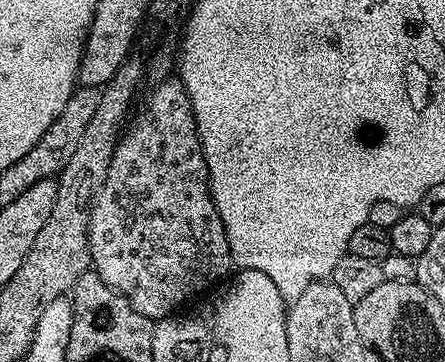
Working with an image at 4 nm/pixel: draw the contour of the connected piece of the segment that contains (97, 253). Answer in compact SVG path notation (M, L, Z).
M164 79L159 82L160 86L153 91L148 99L148 106L144 114L131 122L130 128L123 134L123 137L116 144L114 155L108 161L108 174L104 185L96 194L96 200L92 205L92 214L88 225L89 251L91 253L91 268L108 284L108 286L120 293L142 316L149 319L159 319L175 314L179 305L187 306L191 297L199 295L203 289L211 287L215 281L223 282L229 276L228 269L233 268L232 252L228 246L228 240L224 234L224 224L218 215L218 211L212 202L212 193L208 189L208 168L206 159L202 155L200 140L196 134L196 120L192 104L188 98L188 92L184 90L184 84L178 79Z

